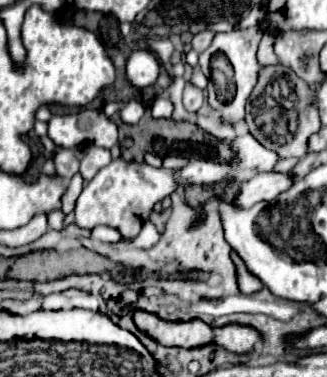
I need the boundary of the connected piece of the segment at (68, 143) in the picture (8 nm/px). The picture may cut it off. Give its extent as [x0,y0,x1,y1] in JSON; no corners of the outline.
[47,110,117,148]

